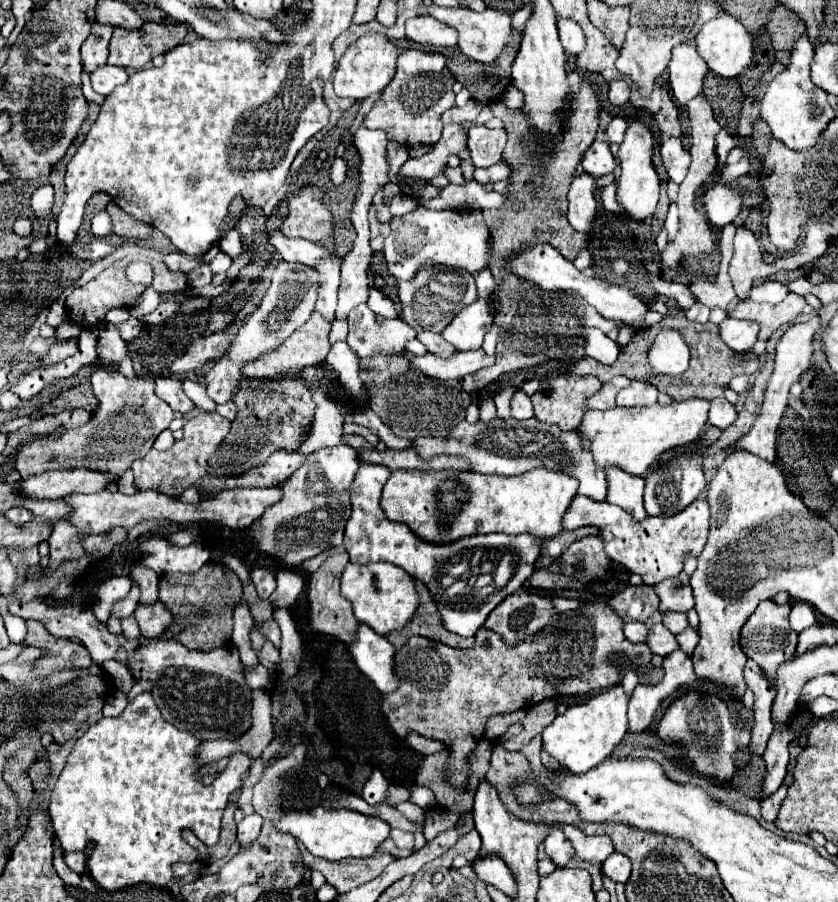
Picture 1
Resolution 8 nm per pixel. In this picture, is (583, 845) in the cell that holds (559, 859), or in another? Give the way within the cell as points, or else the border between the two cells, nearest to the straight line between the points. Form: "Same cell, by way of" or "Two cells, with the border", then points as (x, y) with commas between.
Two cells, with the border (550, 826), (561, 826), (562, 828), (564, 828), (565, 836), (567, 840), (571, 842), (571, 846), (574, 848), (574, 855), (572, 857), (573, 860)

